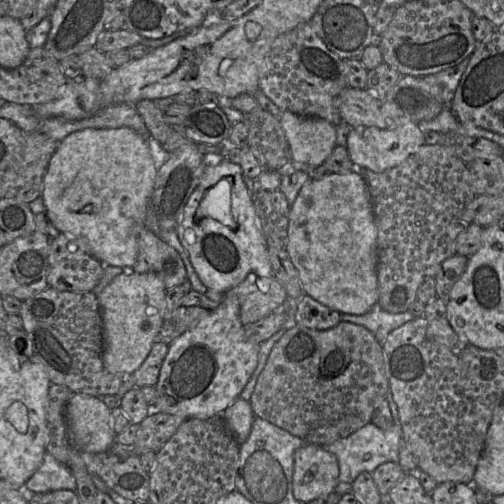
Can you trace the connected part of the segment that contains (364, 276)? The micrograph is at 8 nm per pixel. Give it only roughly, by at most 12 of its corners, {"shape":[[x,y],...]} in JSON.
{"shape":[[359,172],[306,183],[286,245],[304,294],[341,314],[379,300]]}

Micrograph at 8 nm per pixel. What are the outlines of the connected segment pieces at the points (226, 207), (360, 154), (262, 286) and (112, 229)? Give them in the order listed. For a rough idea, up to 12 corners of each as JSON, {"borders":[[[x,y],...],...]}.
{"borders":[[[221,179],[197,209],[236,229],[231,213],[232,184]],[[408,122],[395,129],[352,128],[346,149],[355,167],[381,173],[423,145]],[[253,273],[225,294],[239,298],[244,326],[281,310],[276,278]],[[128,127],[69,134],[45,213],[132,268],[157,177]]]}

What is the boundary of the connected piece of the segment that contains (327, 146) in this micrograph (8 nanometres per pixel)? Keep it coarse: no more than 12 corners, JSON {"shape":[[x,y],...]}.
{"shape":[[283,112],[292,163],[319,166],[337,146],[336,126]]}

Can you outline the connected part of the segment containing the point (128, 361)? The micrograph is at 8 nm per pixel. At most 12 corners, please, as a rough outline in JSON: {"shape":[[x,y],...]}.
{"shape":[[153,272],[114,277],[97,296],[103,363],[134,373],[164,322]]}

